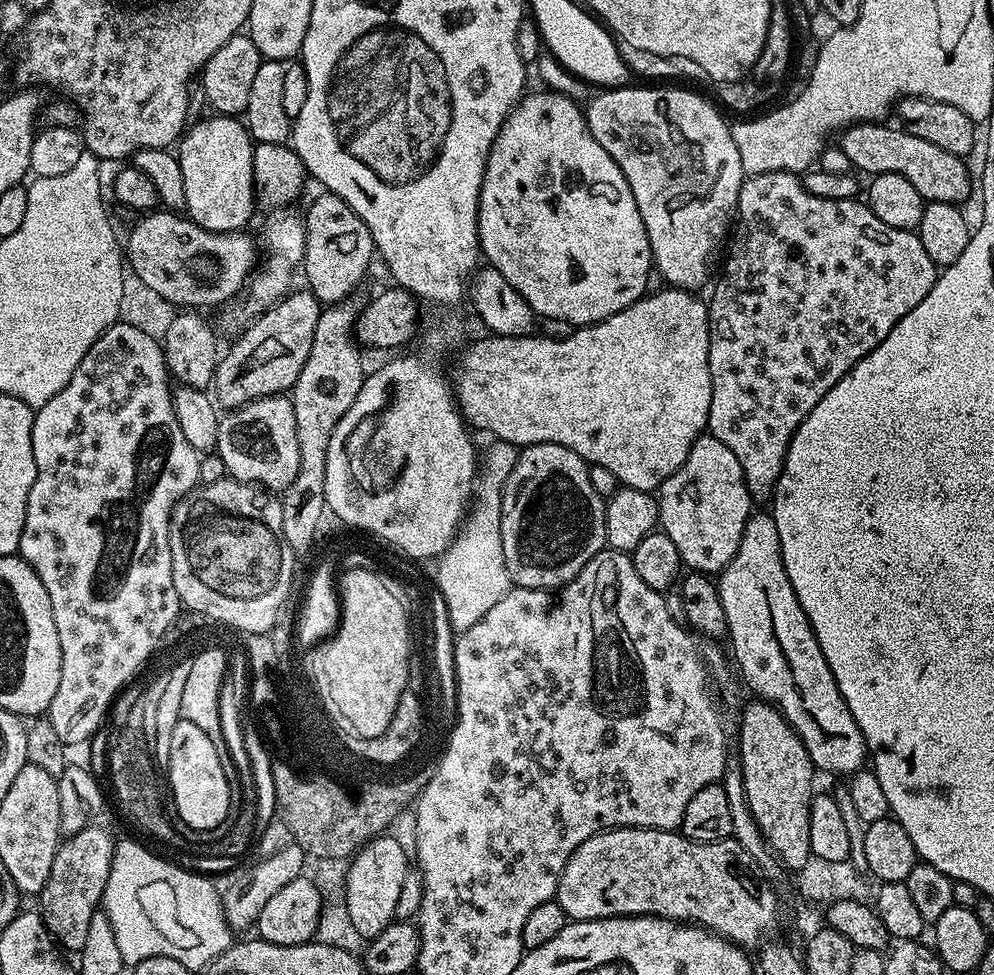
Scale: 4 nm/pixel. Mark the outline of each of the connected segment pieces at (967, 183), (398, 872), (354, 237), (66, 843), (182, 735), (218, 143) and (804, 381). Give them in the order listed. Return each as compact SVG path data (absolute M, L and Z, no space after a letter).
M865 122L850 124L843 129L838 144L846 152L851 167L857 173L868 172L869 177L879 172L902 174L902 178L906 178L906 182L911 182L914 190L922 194L925 202L934 204L959 205L960 200L967 198L971 188L973 191L974 180L968 177L968 168L964 165L967 163L961 157L950 154L950 150L941 150L923 138L914 138L914 134L899 126L887 128L886 125L884 122Z
M381 834L374 840L368 841L355 856L351 857L348 867L348 877L342 888L342 905L350 914L354 927L364 942L370 942L386 926L397 919L396 907L398 896L402 891L402 882L410 869L410 856L404 853L404 848L395 840L392 834Z
M324 190L312 200L308 212L303 213L304 229L306 230L306 242L304 243L304 263L302 265L302 276L308 279L307 287L315 294L321 305L340 304L353 295L352 291L364 280L368 267L374 260L374 245L372 235L334 193Z
M93 822L78 830L78 834L61 839L60 849L54 854L54 862L50 866L50 878L38 893L38 908L44 917L44 925L57 945L69 953L72 951L72 954L79 953L80 948L86 946L90 918L94 918L101 907L112 869L114 836L99 828L98 824Z
M181 719L174 727L166 761L166 775L171 803L187 825L195 830L210 830L228 819L230 790L226 774L222 774L222 762L218 762L218 750L214 750L209 736L194 726L194 722Z
M208 114L205 120L194 124L178 141L182 186L186 190L184 208L188 219L211 232L247 229L252 207L258 204L252 161L254 137L248 133L243 119L234 116Z
M763 172L762 174L751 174L745 179L744 185L740 187L736 211L734 213L734 235L731 237L730 243L726 248L726 256L728 252L728 261L725 262L724 273L721 274L720 281L717 282L716 289L712 292L712 300L709 299L707 301L708 345L710 346L710 382L712 383L712 397L710 398L710 414L708 415L707 431L714 438L718 438L718 442L722 442L722 446L730 446L730 451L733 452L734 458L738 458L738 462L744 471L744 480L748 484L748 493L752 495L753 501L771 501L772 494L776 490L778 478L782 474L782 466L784 465L784 459L788 453L788 447L792 441L792 436L796 433L798 425L808 417L810 410L814 410L814 406L818 406L818 402L822 402L822 398L826 398L826 394L830 389L832 389L832 387L834 387L863 356L869 356L872 351L887 338L890 334L890 330L894 330L894 326L898 326L898 322L902 318L906 318L906 314L910 314L910 310L914 310L914 306L918 306L918 302L922 302L922 298L926 298L926 294L930 294L930 290L936 281L938 266L932 261L930 254L926 254L926 250L922 250L922 242L920 241L919 235L917 235L915 231L907 232L906 230L898 230L894 226L886 226L886 222L882 222L882 218L878 218L878 214L874 214L869 210L867 203L860 201L859 204L858 201L859 199L856 198L851 200L816 198L814 194L810 194L804 189L803 179L794 172Z

